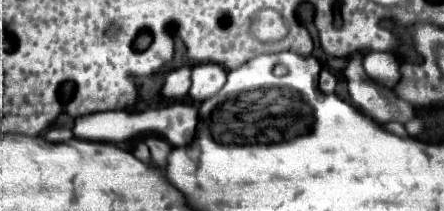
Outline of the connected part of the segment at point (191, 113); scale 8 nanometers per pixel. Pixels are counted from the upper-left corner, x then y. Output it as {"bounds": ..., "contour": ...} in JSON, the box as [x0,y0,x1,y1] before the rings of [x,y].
{"bounds":[74,105,198,147],"contour":[[[170,105],[164,109],[150,109],[142,113],[128,113],[128,111],[110,111],[110,113],[90,113],[84,117],[78,117],[74,121],[74,135],[78,139],[90,139],[90,141],[110,141],[110,143],[120,143],[126,141],[134,135],[140,133],[160,133],[168,143],[174,147],[184,147],[190,145],[194,139],[194,131],[198,125],[198,111],[192,105]]]}

